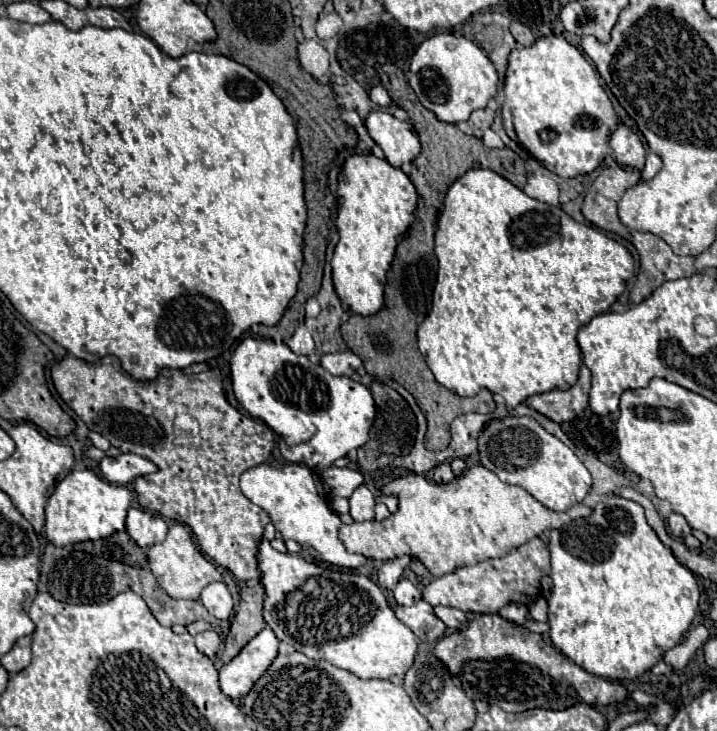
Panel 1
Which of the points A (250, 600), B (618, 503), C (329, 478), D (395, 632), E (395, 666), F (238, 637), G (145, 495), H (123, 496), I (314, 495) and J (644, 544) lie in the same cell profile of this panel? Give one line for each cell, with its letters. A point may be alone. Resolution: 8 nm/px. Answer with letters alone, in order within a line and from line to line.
A F
B J
C
D E
G
H
I

